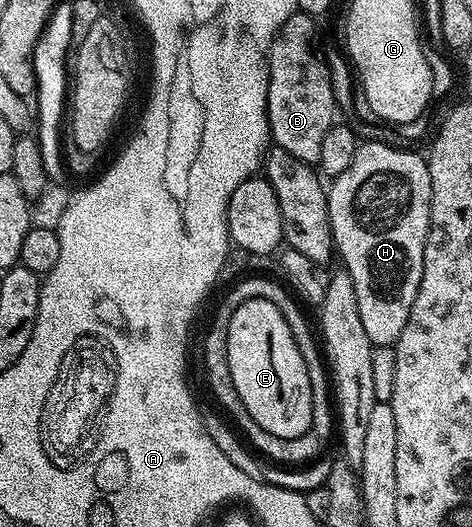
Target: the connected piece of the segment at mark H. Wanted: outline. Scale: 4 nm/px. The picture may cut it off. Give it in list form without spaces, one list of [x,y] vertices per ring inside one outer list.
[[[379,141],[360,144],[350,167],[330,182],[327,206],[335,253],[343,259],[345,272],[353,279],[365,335],[369,335],[372,346],[394,345],[401,331],[405,331],[405,319],[409,319],[413,299],[417,299],[421,287],[425,243],[431,229],[431,180],[426,160],[407,149],[394,149]]]

